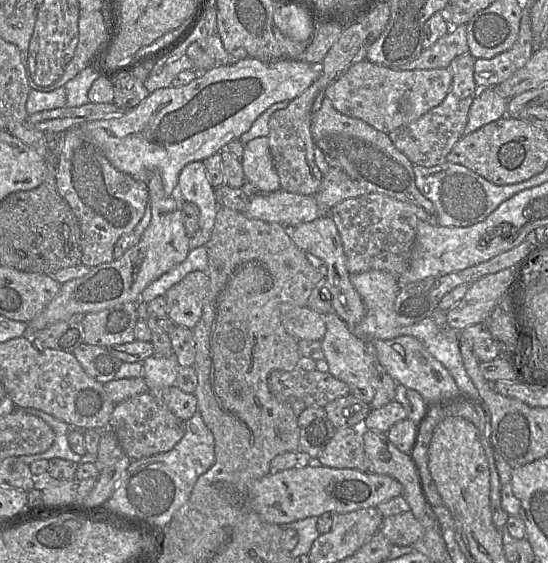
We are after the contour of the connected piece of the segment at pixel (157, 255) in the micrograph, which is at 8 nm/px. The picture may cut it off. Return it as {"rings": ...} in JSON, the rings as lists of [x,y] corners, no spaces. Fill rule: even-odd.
{"rings":[[[153,172],[147,182],[147,187],[152,219],[149,226],[142,234],[139,243],[128,249],[121,258],[92,267],[87,275],[62,284],[59,293],[53,298],[53,300],[41,311],[38,316],[27,323],[27,328],[23,337],[29,339],[33,343],[33,338],[35,338],[35,333],[37,331],[42,330],[54,323],[66,321],[75,314],[86,315],[89,313],[99,312],[107,308],[112,308],[122,303],[138,303],[141,298],[141,293],[149,284],[186,259],[190,251],[190,237],[186,234],[182,219],[182,205],[184,201],[180,198],[178,185],[171,195],[166,194],[160,173]]]}

